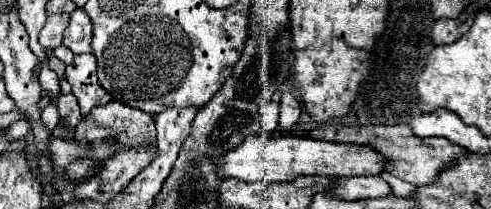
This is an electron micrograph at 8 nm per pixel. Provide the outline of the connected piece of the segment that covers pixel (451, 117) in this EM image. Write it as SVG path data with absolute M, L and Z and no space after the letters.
M436 109L432 115L414 117L410 121L410 127L420 137L446 137L452 143L460 145L460 119L454 111L448 109Z

